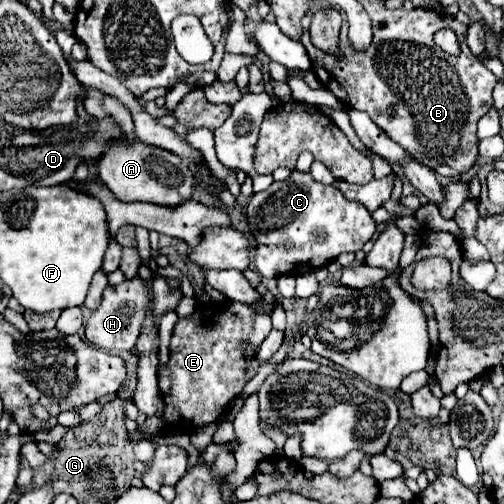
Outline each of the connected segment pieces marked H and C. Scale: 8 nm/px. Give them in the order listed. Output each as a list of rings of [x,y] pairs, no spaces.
[[[135,276],[119,286],[107,286],[103,290],[101,304],[91,312],[89,320],[85,322],[85,336],[105,352],[119,354],[131,350],[133,342],[137,340],[137,334],[141,332],[147,310],[149,310],[149,284],[143,278]]]
[[[297,170],[287,180],[273,182],[267,190],[253,194],[245,214],[257,242],[255,266],[263,278],[317,270],[341,252],[359,252],[375,234],[375,220],[363,204],[345,200],[337,188],[319,184],[309,172]]]

